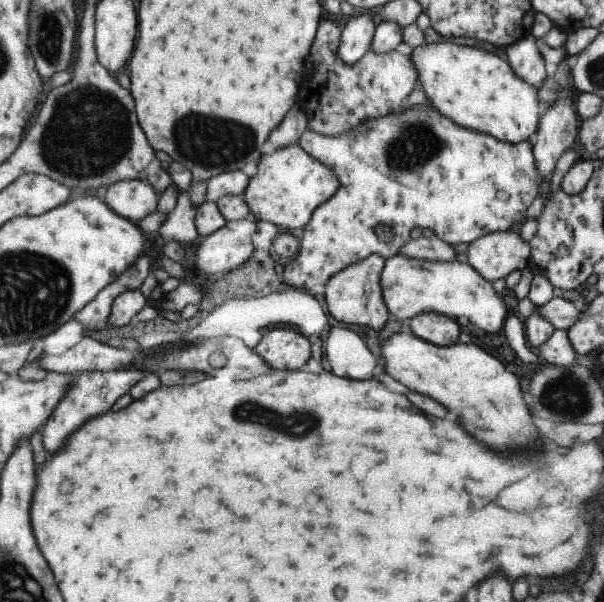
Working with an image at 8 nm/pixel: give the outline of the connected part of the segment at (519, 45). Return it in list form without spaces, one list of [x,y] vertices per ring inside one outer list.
[[[530,34],[503,49],[504,58],[513,74],[536,89],[547,77],[543,59],[537,48],[537,41]]]

